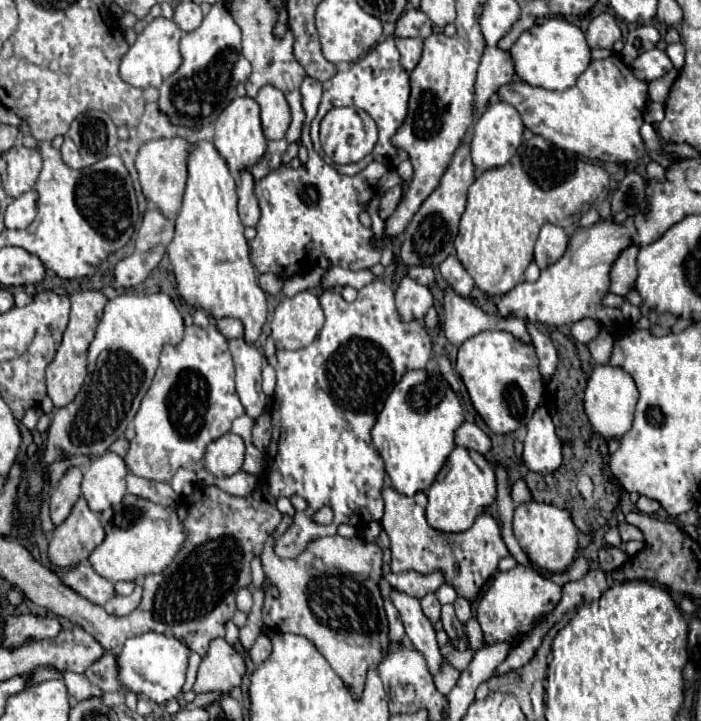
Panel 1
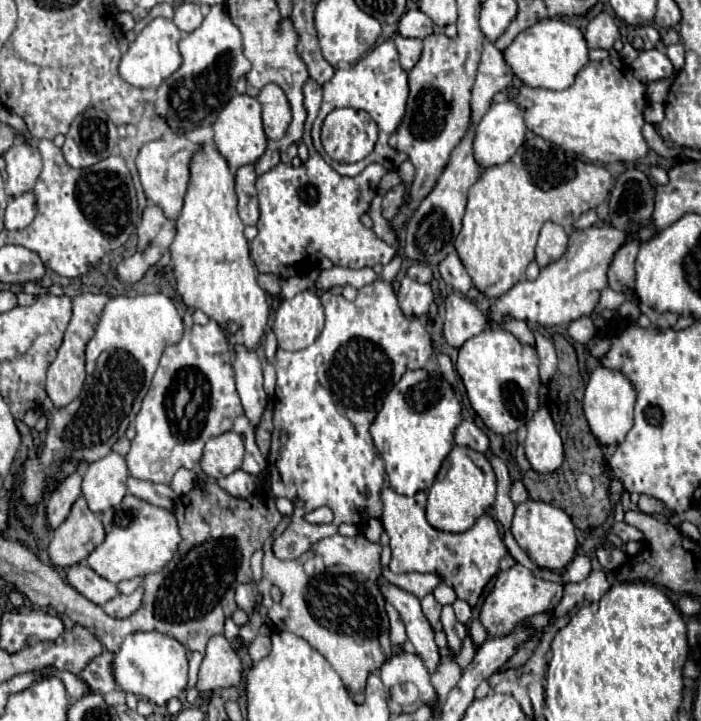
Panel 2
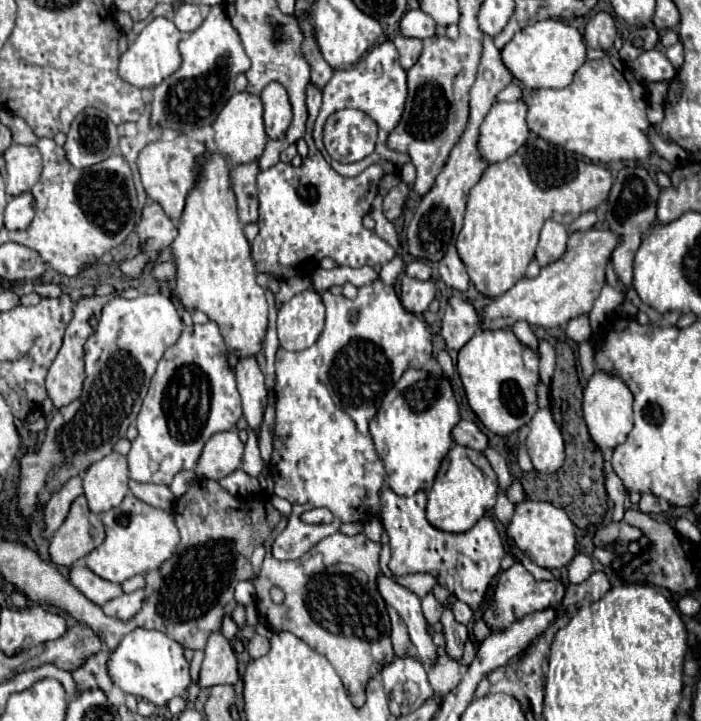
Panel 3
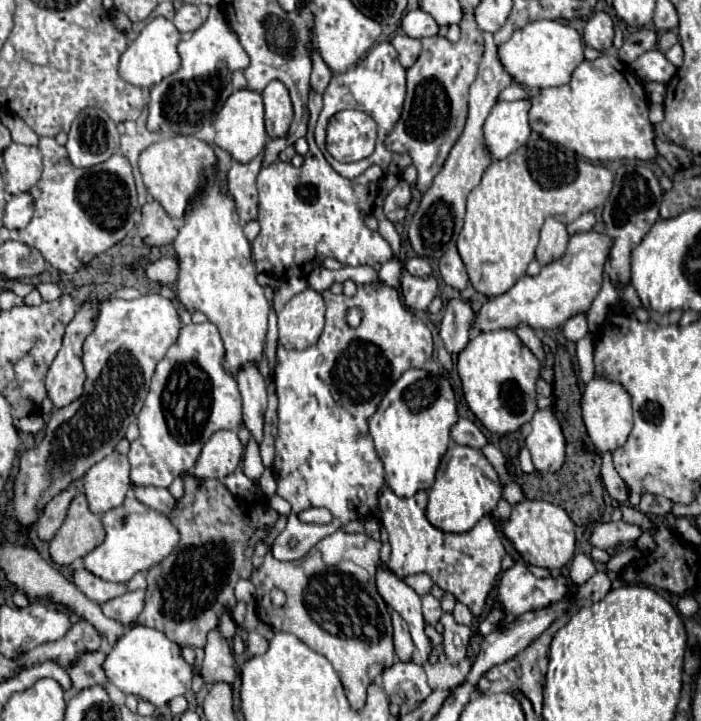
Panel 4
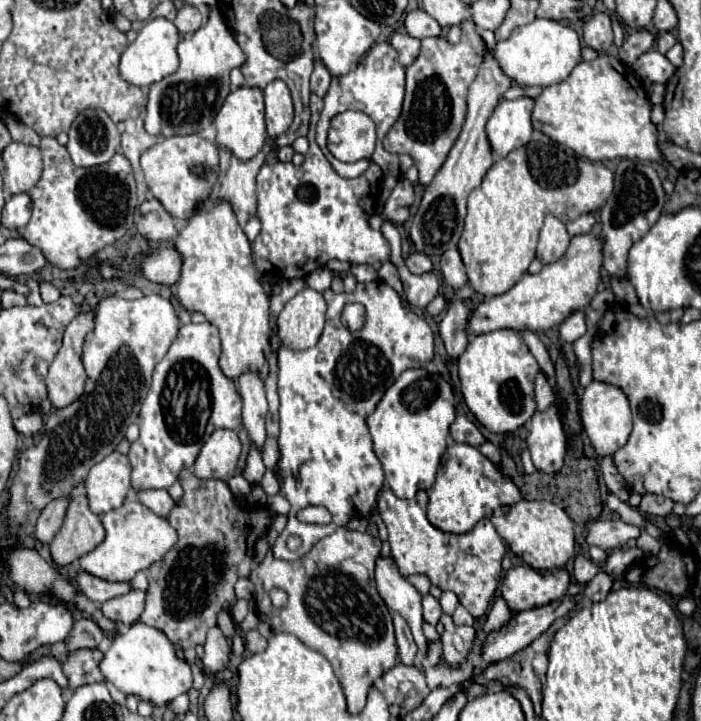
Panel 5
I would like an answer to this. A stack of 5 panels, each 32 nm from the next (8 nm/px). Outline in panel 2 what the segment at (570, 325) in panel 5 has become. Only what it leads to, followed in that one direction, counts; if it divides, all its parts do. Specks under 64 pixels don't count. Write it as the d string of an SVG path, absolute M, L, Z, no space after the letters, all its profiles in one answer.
M584 316L584 318L578 318L570 324L568 328L568 334L576 340L576 342L582 342L582 344L588 344L594 336L596 336L596 328L594 328L594 322L590 316Z

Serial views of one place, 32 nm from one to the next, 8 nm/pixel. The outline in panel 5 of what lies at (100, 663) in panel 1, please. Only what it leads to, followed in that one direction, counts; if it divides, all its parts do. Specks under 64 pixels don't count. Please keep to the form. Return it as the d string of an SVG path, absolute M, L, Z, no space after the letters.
M78 650L74 652L64 664L64 674L70 680L68 690L74 692L76 688L84 686L84 684L94 684L94 682L104 682L104 676L98 668L102 660L102 652L100 650Z

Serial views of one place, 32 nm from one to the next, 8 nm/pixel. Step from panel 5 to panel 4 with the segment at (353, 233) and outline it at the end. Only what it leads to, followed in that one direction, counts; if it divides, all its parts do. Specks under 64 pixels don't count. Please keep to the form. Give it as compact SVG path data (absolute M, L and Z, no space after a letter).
M310 90L308 96L308 110L310 110L310 122L308 122L308 146L310 152L304 158L304 164L300 168L294 168L290 162L274 162L260 170L258 174L258 222L260 222L260 234L252 242L252 258L258 272L272 274L280 280L298 276L304 278L312 270L316 270L324 258L334 258L346 266L362 266L362 264L380 264L392 260L392 248L390 244L374 230L368 230L364 226L364 218L372 212L374 198L378 194L378 184L382 180L382 168L370 166L366 172L362 172L358 178L342 178L334 172L334 168L326 162L322 152L318 150L314 142L314 124L318 118L318 112L322 108L322 96L314 90Z

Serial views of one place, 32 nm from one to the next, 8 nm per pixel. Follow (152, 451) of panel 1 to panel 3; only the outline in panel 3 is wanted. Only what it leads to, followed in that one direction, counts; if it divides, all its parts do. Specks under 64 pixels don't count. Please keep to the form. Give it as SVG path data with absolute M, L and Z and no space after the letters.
M210 320L206 324L186 326L180 340L164 352L158 364L158 370L152 378L150 390L142 402L142 410L138 412L138 418L136 418L138 436L132 440L132 448L126 456L130 478L138 482L152 482L152 484L168 486L176 472L194 470L208 438L218 432L234 430L236 420L240 416L242 416L240 394L236 390L234 372L228 366L228 348L224 344L218 324Z

